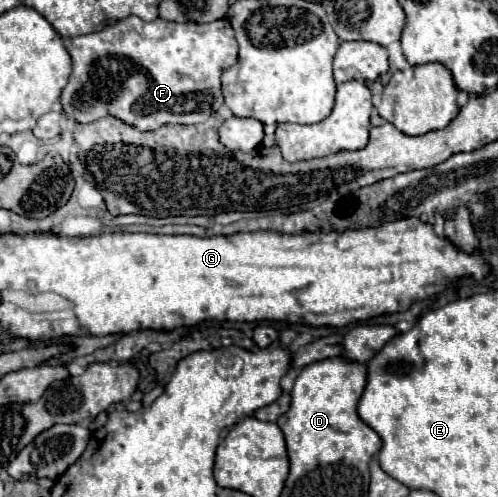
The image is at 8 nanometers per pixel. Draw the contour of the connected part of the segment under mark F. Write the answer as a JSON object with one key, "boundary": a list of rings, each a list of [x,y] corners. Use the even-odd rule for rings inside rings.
{"boundary":[[[128,16],[100,32],[66,38],[64,48],[72,58],[72,74],[60,96],[64,116],[74,124],[90,124],[114,116],[138,130],[208,120],[224,104],[220,76],[228,66],[236,64],[238,54],[236,38],[226,18],[210,24],[176,24],[162,18],[146,22],[138,16]],[[102,58],[122,60],[120,76],[110,82],[98,78],[96,64]],[[86,84],[92,84],[94,96],[84,96]]]}

